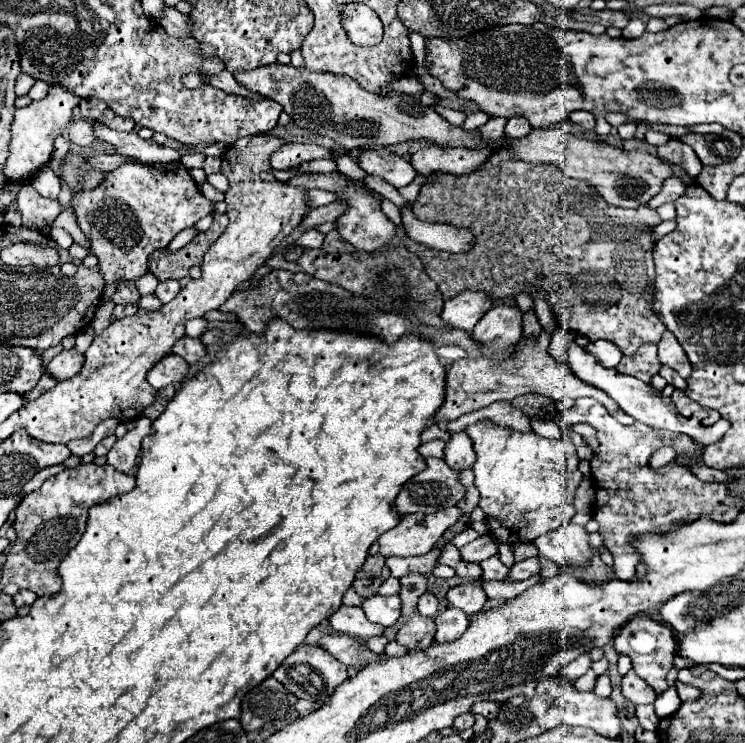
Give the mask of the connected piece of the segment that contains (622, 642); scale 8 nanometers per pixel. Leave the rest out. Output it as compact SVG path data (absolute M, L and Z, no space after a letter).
M636 616L636 620L630 620L628 624L624 624L624 628L620 628L618 636L614 638L614 650L618 654L626 654L632 658L634 672L642 680L646 680L654 688L656 694L662 694L668 688L666 674L668 674L668 670L674 668L672 660L674 660L674 652L676 652L676 640L668 626L652 620L650 616Z

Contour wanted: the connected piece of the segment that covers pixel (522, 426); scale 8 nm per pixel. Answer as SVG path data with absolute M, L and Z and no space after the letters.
M494 402L450 422L447 431L450 434L460 432L467 426L484 419L490 419L494 424L498 424L500 428L514 430L514 432L530 432L532 430L530 420L526 420L526 416L518 408L512 408L510 402Z

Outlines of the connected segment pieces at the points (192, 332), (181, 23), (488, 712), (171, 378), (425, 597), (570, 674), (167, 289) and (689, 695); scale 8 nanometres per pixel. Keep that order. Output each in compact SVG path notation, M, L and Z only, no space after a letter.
M194 318L194 320L188 320L186 322L186 334L192 336L192 338L198 338L204 330L206 330L206 320L204 318Z
M164 8L158 24L162 24L162 28L170 36L176 36L176 38L188 38L190 36L190 28L192 28L190 18L186 18L184 14L176 12L176 8Z
M488 700L476 702L476 704L472 706L472 712L474 712L474 714L482 714L482 716L488 718L488 720L496 718L498 710L500 710L500 704L498 704L498 702L488 702Z
M168 354L168 356L164 356L160 362L156 362L156 364L148 370L146 380L148 380L156 390L160 390L160 388L164 388L164 386L168 386L168 384L176 384L176 386L178 386L178 384L186 378L188 368L190 368L190 366L188 366L180 356Z
M430 592L422 594L418 598L418 612L424 614L424 616L436 616L436 612L438 612L438 598L434 594L430 594Z
M586 654L586 656L580 656L580 658L576 658L576 660L572 660L570 664L566 664L562 670L560 670L560 676L566 680L566 682L576 682L588 668L590 668L590 656Z
M166 280L166 282L160 282L160 284L158 284L158 288L156 288L154 294L158 296L158 300L160 300L162 304L166 304L166 302L174 300L178 292L180 292L180 284L178 284L176 280Z
M678 682L676 688L678 688L678 696L680 696L682 702L686 702L686 700L698 700L698 698L702 696L700 688L696 688L696 686L692 686L692 684L682 684L682 682Z

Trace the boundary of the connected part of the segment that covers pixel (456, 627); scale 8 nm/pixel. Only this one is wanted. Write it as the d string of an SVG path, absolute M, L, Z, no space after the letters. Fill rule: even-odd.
M446 608L442 614L436 616L436 626L438 626L438 632L434 636L436 642L454 640L468 626L468 616L458 608Z

